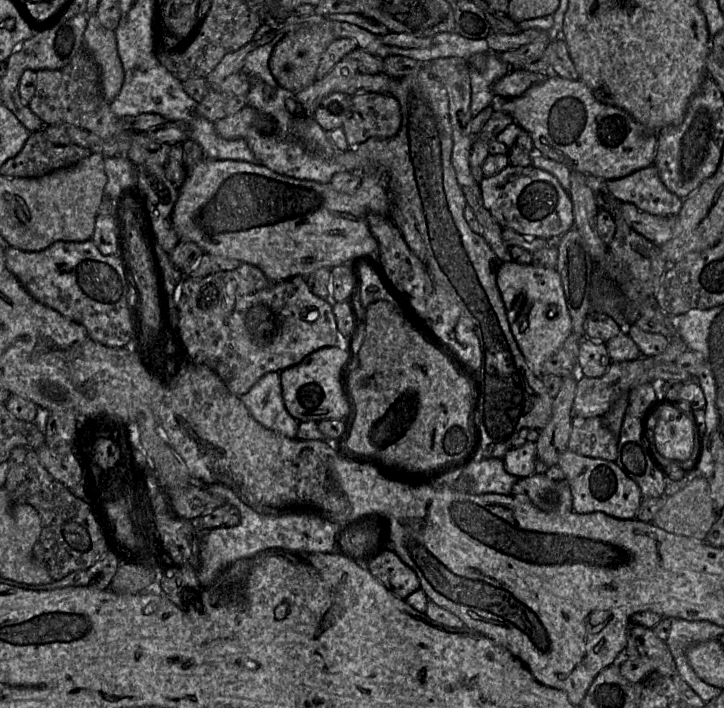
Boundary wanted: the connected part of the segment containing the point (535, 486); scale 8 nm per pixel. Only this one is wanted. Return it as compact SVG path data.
M543 472L519 479L513 485L511 495L526 499L547 513L566 514L573 511L567 480L554 481Z

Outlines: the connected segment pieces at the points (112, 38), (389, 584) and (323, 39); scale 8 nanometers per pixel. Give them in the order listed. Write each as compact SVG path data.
M96 14L89 15L83 35L83 48L92 55L99 67L102 91L110 104L119 94L124 81L115 30L105 28Z
M386 549L366 567L386 589L400 599L405 600L420 589L416 573L392 549Z
M324 18L313 25L303 27L285 35L273 48L268 66L277 84L292 93L297 93L316 81L316 72L321 57L328 46L336 40L331 21Z

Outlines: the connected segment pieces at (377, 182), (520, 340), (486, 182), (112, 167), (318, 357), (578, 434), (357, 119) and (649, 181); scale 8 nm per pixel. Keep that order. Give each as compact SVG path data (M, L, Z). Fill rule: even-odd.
M203 158L195 166L187 170L185 181L178 188L178 198L172 211L171 222L180 241L195 243L203 250L204 254L235 259L242 263L256 266L268 279L273 282L280 282L294 276L308 276L322 267L332 269L343 264L352 265L359 260L369 260L382 265L378 256L379 245L370 232L367 216L370 213L375 213L389 217L390 210L391 197L384 185L384 180L380 176L362 176L361 183L356 191L353 193L343 193L335 190L328 183L321 184L314 181L283 176L262 165L237 160L211 160Z
M501 262L496 282L515 341L535 376L542 378L542 366L572 333L561 278L556 269Z
M509 164L500 173L484 177L479 187L485 208L502 228L556 241L574 227L569 193L553 175L533 165L520 167Z
M104 157L104 171L107 184L103 199L115 200L124 189L137 184L136 166L128 157Z
M341 346L323 347L307 355L299 364L280 372L283 401L293 418L299 422L319 422L324 419L343 420L348 406L341 390L341 374L347 359L348 354Z
M601 416L572 417L567 449L591 458L616 461L619 437L605 425Z
M358 93L351 97L350 112L342 125L349 148L369 138L391 138L401 125L400 105L389 94Z
M654 165L623 178L608 180L606 184L619 201L631 203L656 216L674 217L683 205L683 199L670 192L663 184Z

